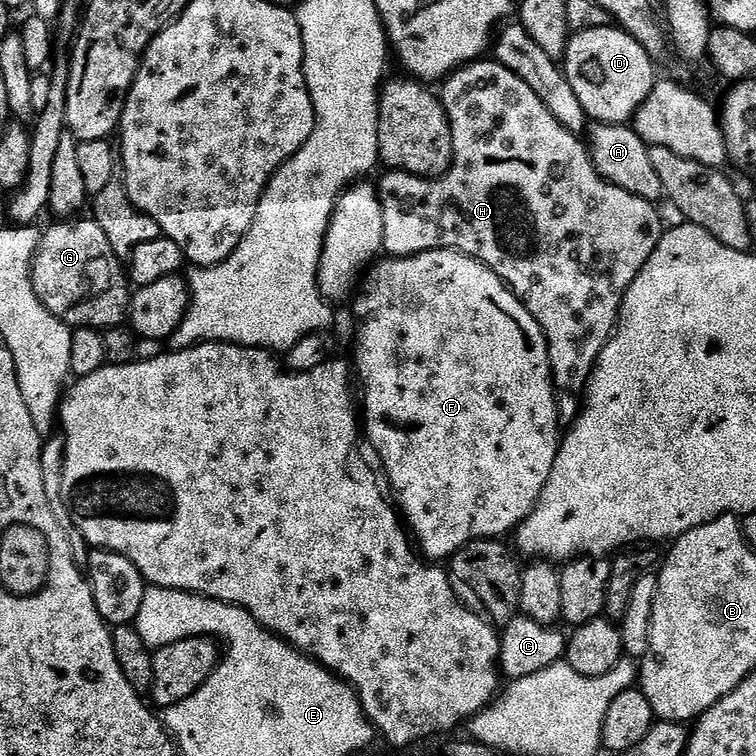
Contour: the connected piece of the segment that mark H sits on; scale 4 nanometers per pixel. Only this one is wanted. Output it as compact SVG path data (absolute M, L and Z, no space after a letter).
M484 58L479 62L465 64L463 68L457 68L451 76L443 81L442 99L444 109L450 122L452 141L454 142L454 154L452 155L452 169L444 176L425 178L423 176L411 176L409 172L385 171L384 177L378 183L380 201L382 202L382 226L384 227L384 252L389 257L413 256L419 252L429 252L439 248L453 248L455 252L464 252L467 256L473 256L480 260L487 268L494 270L498 278L502 278L509 290L516 295L534 314L534 318L542 326L544 337L548 340L548 357L552 363L552 383L556 393L556 411L559 412L561 421L571 422L580 415L582 407L581 393L587 389L588 380L592 377L592 368L600 351L608 344L614 335L614 329L618 324L620 315L620 303L624 301L626 290L634 278L646 266L650 254L658 246L662 235L660 228L660 216L656 213L657 205L650 200L643 200L618 186L614 186L608 180L604 180L598 174L598 170L592 164L591 155L585 141L575 132L564 128L563 124L554 118L554 114L543 104L530 86L526 84L516 73L512 73L506 66L497 63L495 59Z

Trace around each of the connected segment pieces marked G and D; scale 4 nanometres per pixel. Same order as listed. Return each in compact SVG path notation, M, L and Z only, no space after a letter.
M68 218L63 222L52 222L48 229L43 229L40 237L40 248L32 259L32 285L38 298L57 316L63 324L73 329L94 328L107 330L121 327L129 319L132 292L130 280L126 275L125 265L114 254L114 246L110 246L110 238L106 238L106 230L98 226L91 218Z
M609 26L575 33L569 39L568 49L563 54L562 69L589 121L598 124L628 124L635 117L642 102L646 102L652 87L658 83L658 75L656 76L656 68L652 62L654 56L648 53L629 32L624 32L619 26Z

